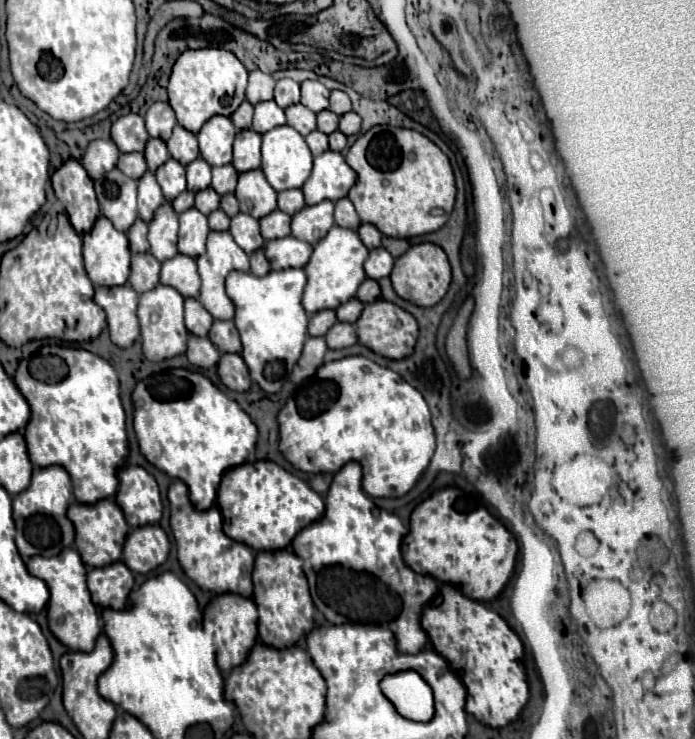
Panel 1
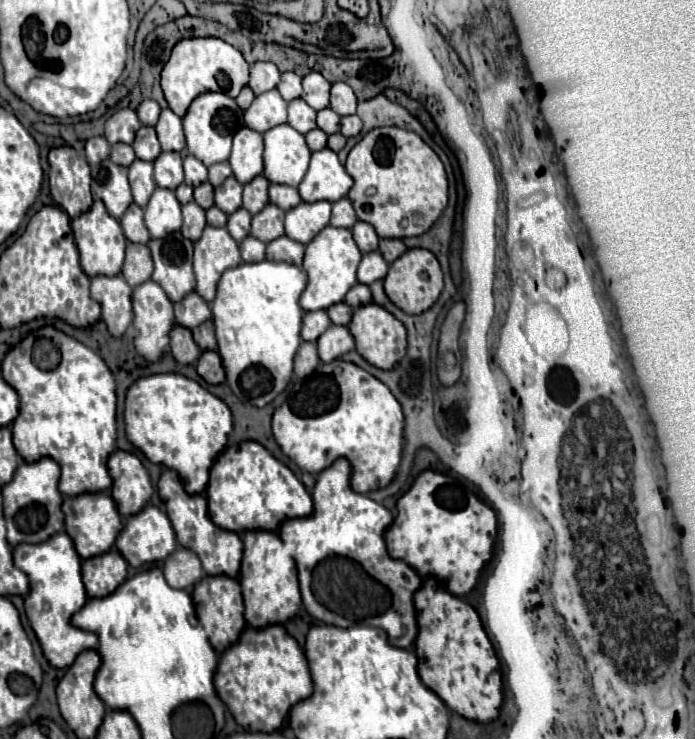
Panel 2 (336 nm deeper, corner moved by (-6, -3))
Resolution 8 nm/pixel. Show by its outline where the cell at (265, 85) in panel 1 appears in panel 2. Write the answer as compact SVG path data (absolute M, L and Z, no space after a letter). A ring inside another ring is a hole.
M257 61L251 65L251 79L249 79L249 87L255 91L255 95L261 95L273 87L277 87L279 83L279 69L275 63L269 61Z

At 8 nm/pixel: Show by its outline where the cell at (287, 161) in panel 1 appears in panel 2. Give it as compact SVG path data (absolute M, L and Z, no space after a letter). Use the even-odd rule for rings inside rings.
M287 123L265 131L263 137L265 137L263 175L271 183L285 183L297 187L307 173L311 157L305 137Z

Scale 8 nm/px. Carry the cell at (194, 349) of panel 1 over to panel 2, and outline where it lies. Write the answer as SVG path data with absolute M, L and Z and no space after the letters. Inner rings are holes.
M175 325L169 331L169 347L171 347L171 355L183 365L195 363L201 355L201 349L193 343L191 331L187 327L181 327L181 325Z

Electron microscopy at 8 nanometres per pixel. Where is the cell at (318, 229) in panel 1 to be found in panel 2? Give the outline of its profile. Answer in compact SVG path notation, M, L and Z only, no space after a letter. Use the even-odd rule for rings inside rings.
M301 201L297 207L285 213L285 235L293 241L307 245L323 227L329 225L331 219L331 203Z

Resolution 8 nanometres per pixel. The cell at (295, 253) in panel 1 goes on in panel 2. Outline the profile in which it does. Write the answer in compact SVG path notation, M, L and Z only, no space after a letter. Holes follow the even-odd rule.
M285 235L273 239L267 243L267 259L269 261L287 261L287 263L293 263L293 265L301 265L303 261L303 251L305 247Z

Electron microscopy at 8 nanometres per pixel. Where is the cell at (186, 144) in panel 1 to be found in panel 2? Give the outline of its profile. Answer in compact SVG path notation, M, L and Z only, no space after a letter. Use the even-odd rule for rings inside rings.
M171 109L161 111L155 131L157 131L157 139L159 139L163 151L183 151L185 149L185 135L183 135L181 117L175 115Z

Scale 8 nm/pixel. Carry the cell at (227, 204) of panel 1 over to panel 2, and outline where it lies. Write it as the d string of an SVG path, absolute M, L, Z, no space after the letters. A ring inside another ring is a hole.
M231 175L229 179L225 179L223 185L215 187L215 205L227 215L231 215L241 207L241 193L243 193L243 185Z

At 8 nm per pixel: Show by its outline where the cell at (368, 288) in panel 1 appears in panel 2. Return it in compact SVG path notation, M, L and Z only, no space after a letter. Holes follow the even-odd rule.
M357 283L355 287L351 287L349 293L345 295L345 303L347 303L349 307L353 307L353 309L363 307L363 305L367 305L369 301L371 301L369 287L367 287L367 285L361 285L361 283Z

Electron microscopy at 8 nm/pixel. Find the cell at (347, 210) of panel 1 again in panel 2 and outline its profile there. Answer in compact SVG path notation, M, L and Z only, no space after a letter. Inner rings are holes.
M347 197L335 201L333 211L331 211L331 225L351 229L355 223L357 223L357 215L355 215L355 209L353 209L351 201Z

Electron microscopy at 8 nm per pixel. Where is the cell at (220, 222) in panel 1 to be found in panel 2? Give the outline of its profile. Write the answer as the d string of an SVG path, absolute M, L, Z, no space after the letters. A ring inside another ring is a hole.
M209 207L207 209L207 223L213 227L225 227L227 225L227 215L219 207Z

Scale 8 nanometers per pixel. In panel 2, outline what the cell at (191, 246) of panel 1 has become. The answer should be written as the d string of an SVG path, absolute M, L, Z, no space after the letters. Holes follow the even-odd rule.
M185 203L181 207L183 211L183 227L181 233L185 235L185 239L197 241L201 237L201 231L205 229L207 221L205 221L205 211L201 207L197 207L197 203Z

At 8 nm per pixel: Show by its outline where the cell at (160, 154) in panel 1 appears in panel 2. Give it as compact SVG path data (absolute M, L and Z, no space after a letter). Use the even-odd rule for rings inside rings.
M143 125L137 131L135 141L131 145L135 149L135 155L141 161L155 161L157 155L161 153L161 145L159 145L159 139L157 139L157 133L155 133L153 127L147 127L147 125Z

